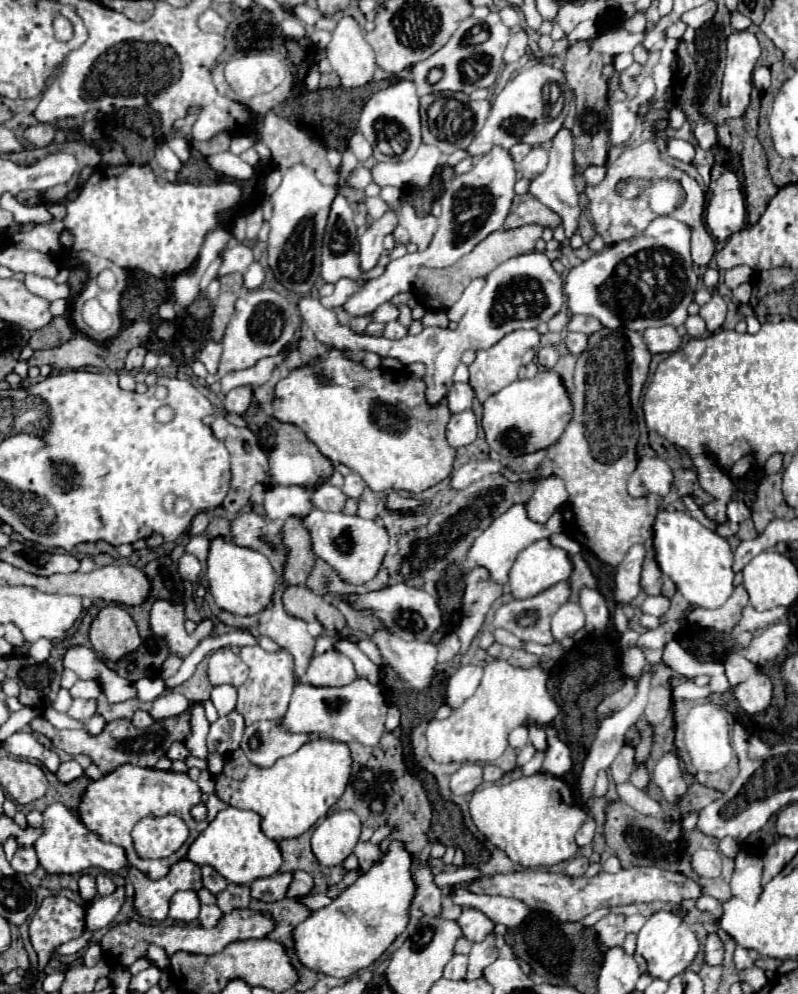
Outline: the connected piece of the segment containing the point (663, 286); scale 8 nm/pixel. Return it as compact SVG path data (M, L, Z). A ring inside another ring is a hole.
M670 215L656 217L642 233L614 243L574 267L564 283L568 309L600 319L604 327L628 327L644 331L648 327L680 327L694 299L698 275L690 257L690 227Z

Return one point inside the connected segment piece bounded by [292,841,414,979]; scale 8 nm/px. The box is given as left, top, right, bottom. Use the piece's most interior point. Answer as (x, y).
(354, 930)

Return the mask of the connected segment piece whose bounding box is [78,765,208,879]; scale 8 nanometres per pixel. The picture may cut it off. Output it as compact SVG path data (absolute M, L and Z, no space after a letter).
M120 765L114 769L114 773L104 775L98 781L92 781L86 789L86 797L82 797L82 805L78 807L78 815L82 823L98 833L104 841L120 845L126 851L128 867L140 869L146 877L150 879L160 879L168 873L168 869L184 859L186 847L180 847L176 853L172 853L166 859L156 859L156 861L144 861L136 853L132 853L130 845L130 829L148 815L176 815L180 817L188 829L190 837L188 843L192 843L208 825L208 821L196 821L190 815L190 809L202 801L200 787L186 775L186 773L172 773L172 771L158 771L158 769L146 769L146 767L136 767L136 765Z

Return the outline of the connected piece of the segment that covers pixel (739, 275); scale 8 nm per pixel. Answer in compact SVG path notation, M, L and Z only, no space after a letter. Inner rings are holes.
M740 265L740 267L734 267L734 269L728 269L726 275L724 275L724 281L726 281L726 287L728 289L736 289L738 285L742 283L748 283L752 279L752 269L746 267L746 265Z

